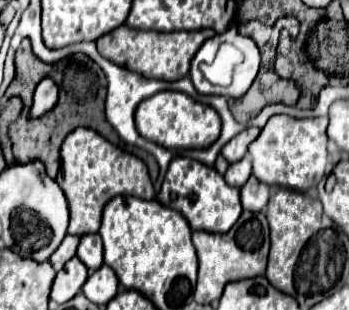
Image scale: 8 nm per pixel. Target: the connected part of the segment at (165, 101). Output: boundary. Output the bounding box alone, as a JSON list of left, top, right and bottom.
[136,91,220,149]

